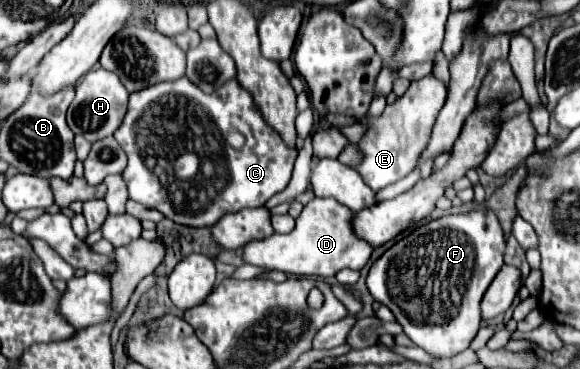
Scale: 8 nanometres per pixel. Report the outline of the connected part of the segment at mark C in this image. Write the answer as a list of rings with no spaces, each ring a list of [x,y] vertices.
[[[186,76],[138,90],[130,94],[128,112],[114,138],[128,156],[122,178],[126,180],[130,200],[162,212],[176,224],[194,228],[214,226],[228,212],[264,206],[266,200],[288,186],[298,156],[296,148],[290,148],[276,132],[270,132],[254,98],[238,80],[228,80],[212,94],[204,94]]]

